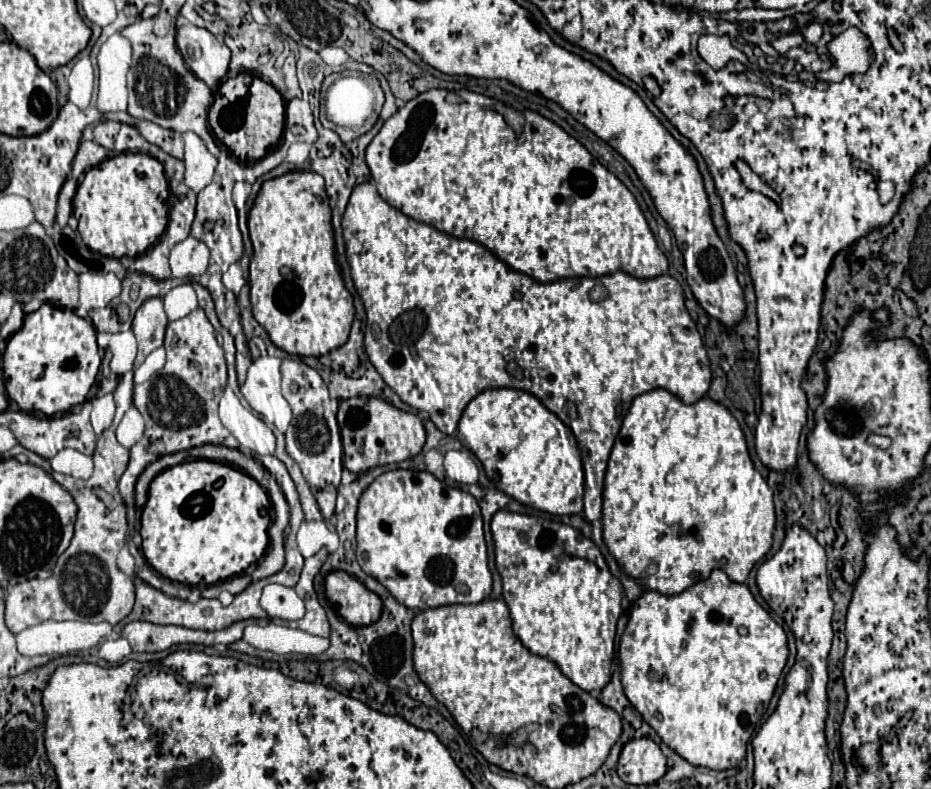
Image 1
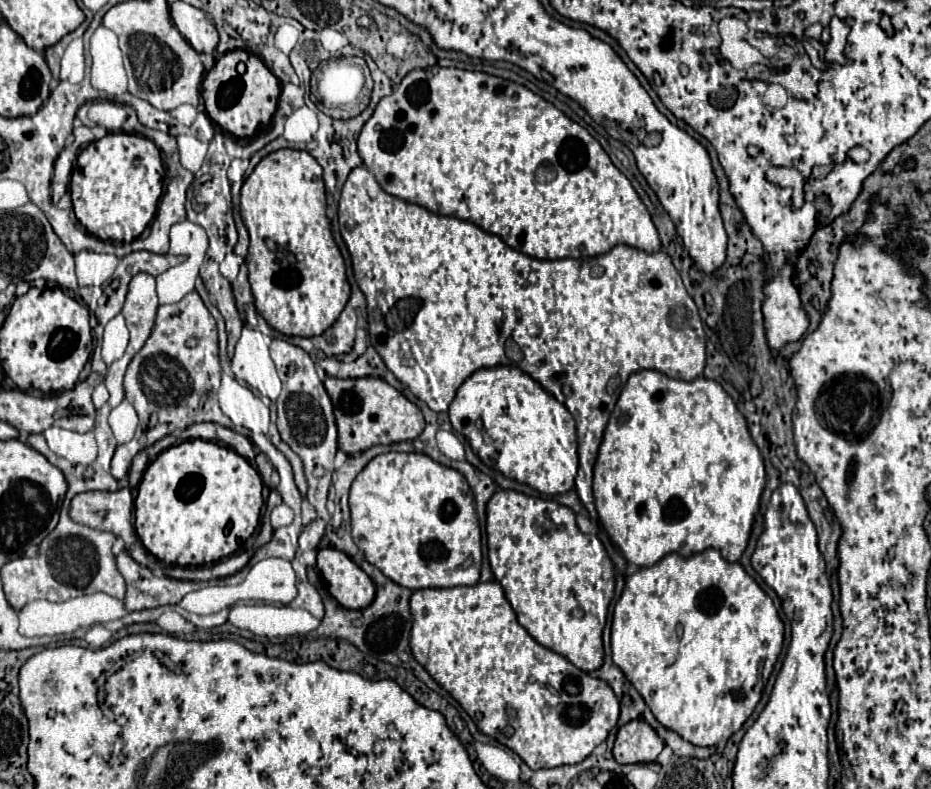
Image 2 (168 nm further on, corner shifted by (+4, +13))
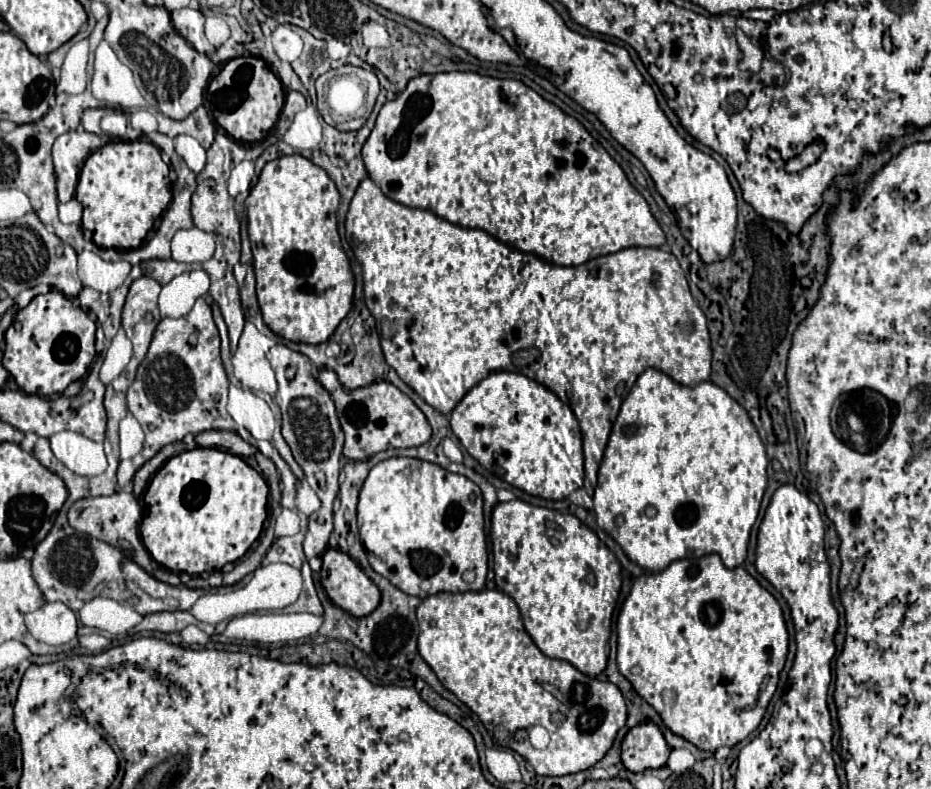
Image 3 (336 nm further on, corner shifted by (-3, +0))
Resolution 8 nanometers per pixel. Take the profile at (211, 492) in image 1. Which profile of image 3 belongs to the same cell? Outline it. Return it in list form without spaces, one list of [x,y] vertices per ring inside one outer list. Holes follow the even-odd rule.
[[[217,448],[185,450],[169,458],[167,464],[157,470],[143,496],[145,512],[141,522],[141,540],[149,554],[171,572],[201,574],[221,570],[225,564],[239,560],[259,538],[267,518],[267,496],[267,482],[243,458]]]

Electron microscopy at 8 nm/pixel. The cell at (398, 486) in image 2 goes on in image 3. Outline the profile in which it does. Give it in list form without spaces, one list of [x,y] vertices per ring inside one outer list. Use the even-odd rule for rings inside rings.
[[[387,458],[371,468],[369,476],[365,478],[365,484],[359,492],[359,504],[357,504],[357,522],[359,522],[359,538],[363,546],[367,548],[369,564],[375,572],[385,576],[391,584],[395,584],[399,590],[403,590],[409,596],[431,596],[439,592],[469,592],[469,590],[483,590],[485,576],[487,576],[487,542],[485,542],[485,530],[483,530],[483,496],[475,482],[461,474],[453,474],[443,470],[437,464],[419,460],[419,458]]]

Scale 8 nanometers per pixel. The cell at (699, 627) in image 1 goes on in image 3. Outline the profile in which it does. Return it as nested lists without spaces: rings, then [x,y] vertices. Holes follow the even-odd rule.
[[[705,554],[701,558],[683,558],[683,560],[675,560],[671,562],[665,570],[661,572],[647,572],[643,576],[639,576],[629,592],[629,596],[623,602],[623,608],[619,612],[617,618],[617,634],[619,634],[619,642],[617,642],[617,666],[619,672],[633,684],[633,688],[637,690],[637,694],[647,700],[663,718],[665,726],[669,726],[677,736],[689,740],[691,744],[695,744],[701,750],[717,750],[721,746],[735,746],[737,742],[745,740],[761,722],[767,704],[777,688],[777,680],[779,680],[779,672],[785,666],[785,658],[787,658],[787,626],[783,620],[783,612],[779,602],[775,600],[775,596],[771,592],[767,592],[743,566],[737,566],[733,570],[725,568],[721,558],[717,554]]]

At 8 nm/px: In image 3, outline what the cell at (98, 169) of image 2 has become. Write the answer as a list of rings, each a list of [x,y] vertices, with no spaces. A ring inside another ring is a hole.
[[[113,140],[95,150],[83,164],[79,174],[79,184],[75,198],[83,206],[83,228],[91,232],[93,242],[99,248],[115,248],[115,250],[131,250],[137,248],[147,232],[155,226],[167,204],[171,202],[171,180],[169,166],[161,160],[161,152],[149,140]]]

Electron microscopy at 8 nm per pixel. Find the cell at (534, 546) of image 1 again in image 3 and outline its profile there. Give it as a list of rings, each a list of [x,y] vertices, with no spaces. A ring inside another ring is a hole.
[[[523,500],[495,504],[489,536],[497,588],[515,600],[525,630],[539,646],[539,650],[551,658],[573,664],[587,676],[599,676],[607,666],[605,646],[609,640],[611,618],[621,588],[621,566],[615,554],[597,538],[591,528],[587,528],[573,514],[533,506]]]

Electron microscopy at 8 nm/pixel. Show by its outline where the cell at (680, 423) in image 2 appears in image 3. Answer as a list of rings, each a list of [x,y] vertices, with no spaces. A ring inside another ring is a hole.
[[[649,368],[645,370],[635,386],[631,388],[631,392],[627,394],[627,398],[621,404],[619,416],[613,424],[611,436],[609,436],[609,444],[605,448],[605,456],[601,460],[599,466],[599,474],[597,474],[597,486],[593,492],[593,512],[597,516],[597,524],[613,538],[619,542],[619,546],[623,548],[623,552],[641,568],[645,568],[647,572],[657,572],[657,570],[665,570],[665,566],[669,566],[669,562],[681,560],[681,558],[699,558],[703,554],[719,554],[723,564],[727,568],[735,568],[739,564],[743,564],[745,556],[747,556],[747,542],[749,542],[749,532],[757,520],[759,508],[761,508],[761,498],[763,492],[767,488],[767,455],[766,447],[759,434],[757,428],[753,426],[747,410],[733,400],[723,388],[719,388],[713,382],[701,382],[697,386],[683,386],[677,384],[673,378],[669,378],[667,374],[663,374],[661,370]]]

